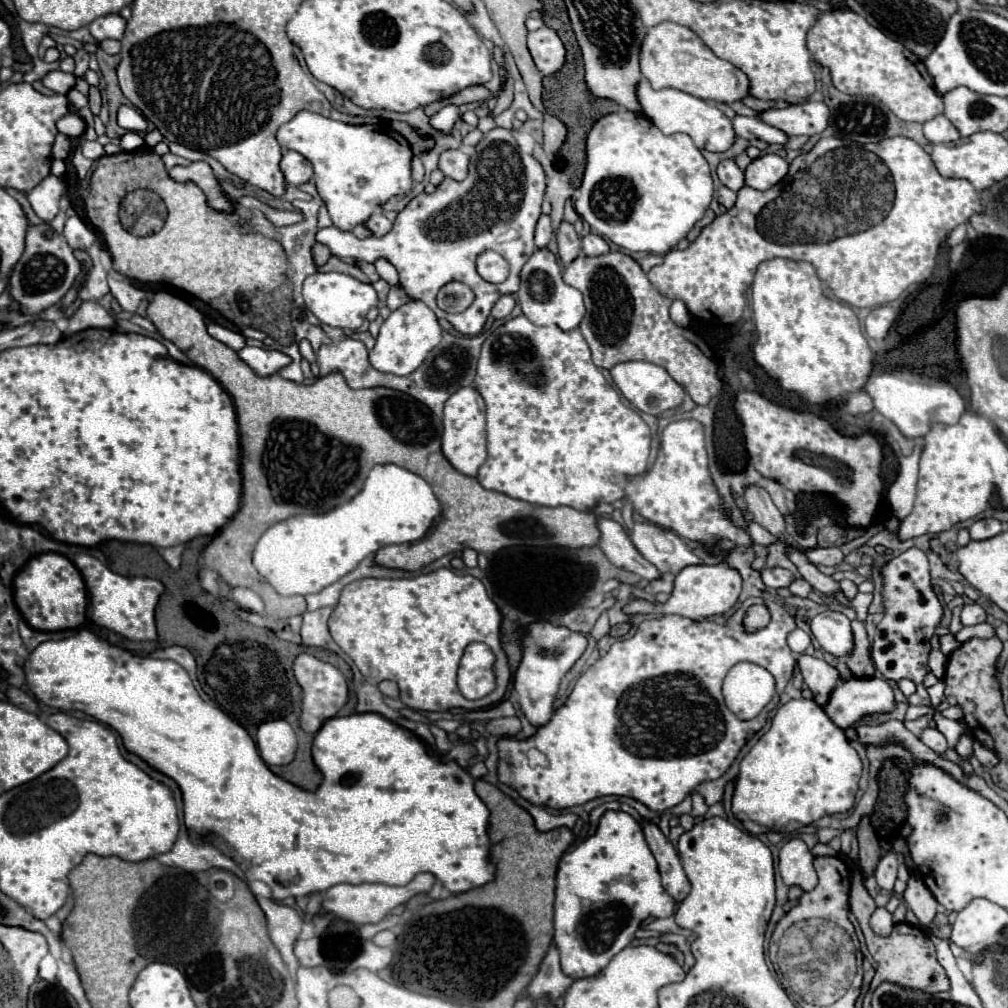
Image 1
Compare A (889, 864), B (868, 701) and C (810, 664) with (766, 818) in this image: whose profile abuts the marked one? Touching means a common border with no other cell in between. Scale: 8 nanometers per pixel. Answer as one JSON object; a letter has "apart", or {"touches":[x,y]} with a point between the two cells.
{"A":"apart","B":{"touches":[830,719]},"C":{"touches":[816,702]}}

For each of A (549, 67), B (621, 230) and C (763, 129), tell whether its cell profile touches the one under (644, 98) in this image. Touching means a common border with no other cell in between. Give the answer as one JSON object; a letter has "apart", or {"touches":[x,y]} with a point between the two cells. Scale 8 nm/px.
{"A":"apart","B":{"touches":[672,134]},"C":{"touches":[732,128]}}

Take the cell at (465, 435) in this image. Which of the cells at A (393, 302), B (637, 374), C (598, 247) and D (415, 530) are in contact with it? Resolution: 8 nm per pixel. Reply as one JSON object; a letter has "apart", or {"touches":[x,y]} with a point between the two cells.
{"A":"apart","B":"apart","C":"apart","D":"apart"}

